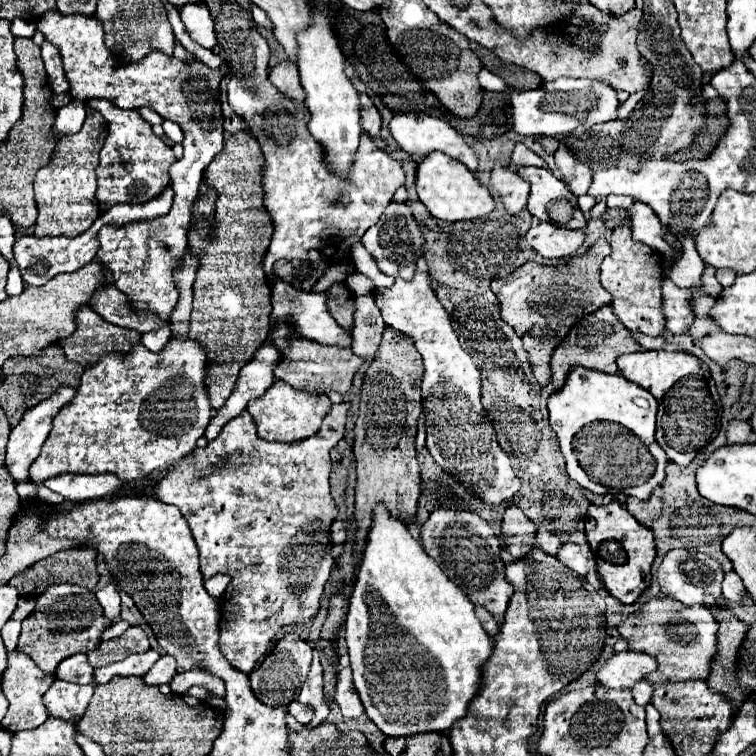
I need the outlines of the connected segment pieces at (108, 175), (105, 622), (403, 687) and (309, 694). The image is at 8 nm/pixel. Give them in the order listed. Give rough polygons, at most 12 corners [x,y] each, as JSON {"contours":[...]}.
{"contours":[[[88,100],[108,122],[100,212],[170,186],[172,148],[136,110]],[[50,586],[18,652],[46,674],[100,646],[114,622],[94,592]],[[384,506],[346,644],[390,738],[448,732],[494,640]],[[312,662],[298,700],[314,710],[314,728],[328,718],[330,706],[322,692],[322,666]]]}

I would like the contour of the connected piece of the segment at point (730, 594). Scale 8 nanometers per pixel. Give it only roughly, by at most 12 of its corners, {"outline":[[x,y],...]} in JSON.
{"outline":[[726,572],[722,594],[728,602],[748,596],[736,572]]}

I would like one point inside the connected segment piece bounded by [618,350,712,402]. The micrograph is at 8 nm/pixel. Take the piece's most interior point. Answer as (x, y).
(657, 370)

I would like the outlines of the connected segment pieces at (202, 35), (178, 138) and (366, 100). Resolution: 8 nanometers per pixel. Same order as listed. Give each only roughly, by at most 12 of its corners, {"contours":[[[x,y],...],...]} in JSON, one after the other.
{"contours":[[[206,4],[180,10],[190,36],[204,48],[216,46],[214,20]],[[164,120],[164,134],[176,144],[182,142],[182,130],[176,122]],[[360,94],[362,128],[376,136],[382,116],[370,96]]]}

